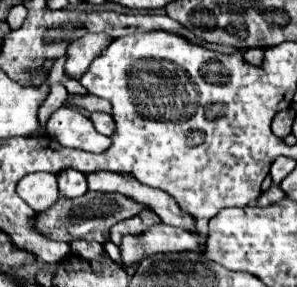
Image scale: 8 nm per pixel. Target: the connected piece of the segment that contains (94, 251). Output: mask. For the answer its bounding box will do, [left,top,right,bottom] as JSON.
[70,239,103,260]

